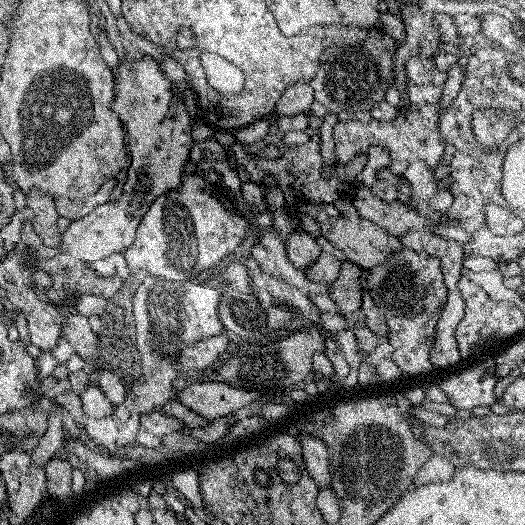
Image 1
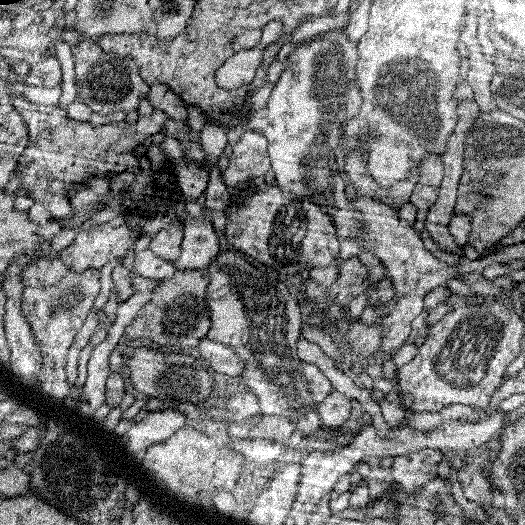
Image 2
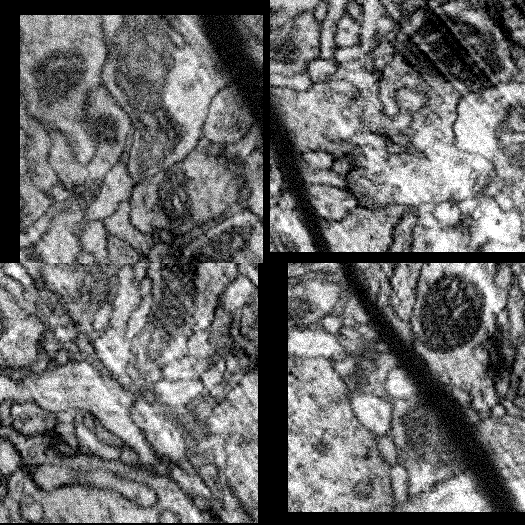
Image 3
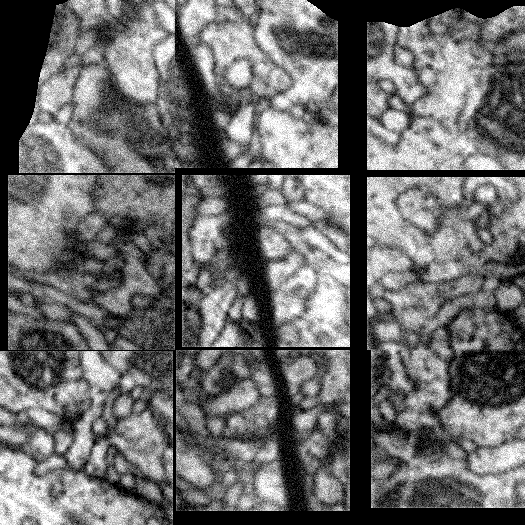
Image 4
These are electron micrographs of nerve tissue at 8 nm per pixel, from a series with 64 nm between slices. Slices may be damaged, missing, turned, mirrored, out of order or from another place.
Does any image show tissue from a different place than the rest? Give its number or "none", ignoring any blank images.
none

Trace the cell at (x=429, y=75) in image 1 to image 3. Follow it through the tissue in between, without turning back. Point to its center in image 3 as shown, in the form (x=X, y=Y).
(x=346, y=29)

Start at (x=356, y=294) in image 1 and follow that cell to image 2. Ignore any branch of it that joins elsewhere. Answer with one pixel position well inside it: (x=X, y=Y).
(x=122, y=280)

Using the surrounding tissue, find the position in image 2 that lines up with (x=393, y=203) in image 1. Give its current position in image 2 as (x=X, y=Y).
(x=73, y=205)

